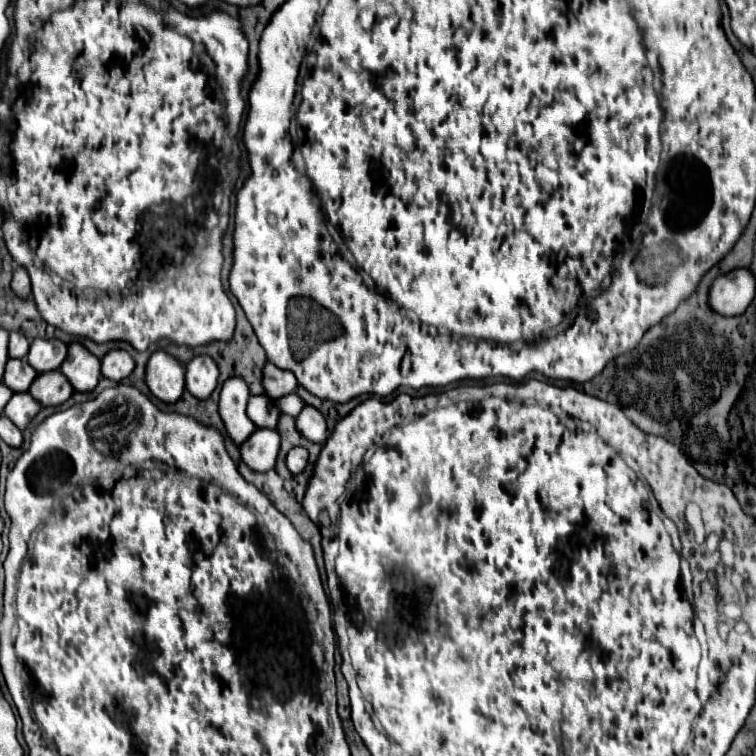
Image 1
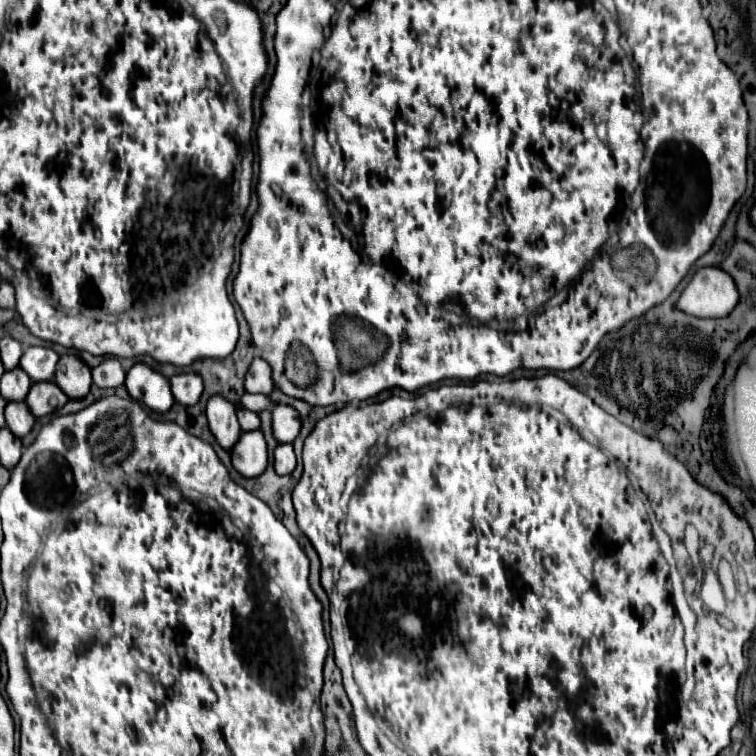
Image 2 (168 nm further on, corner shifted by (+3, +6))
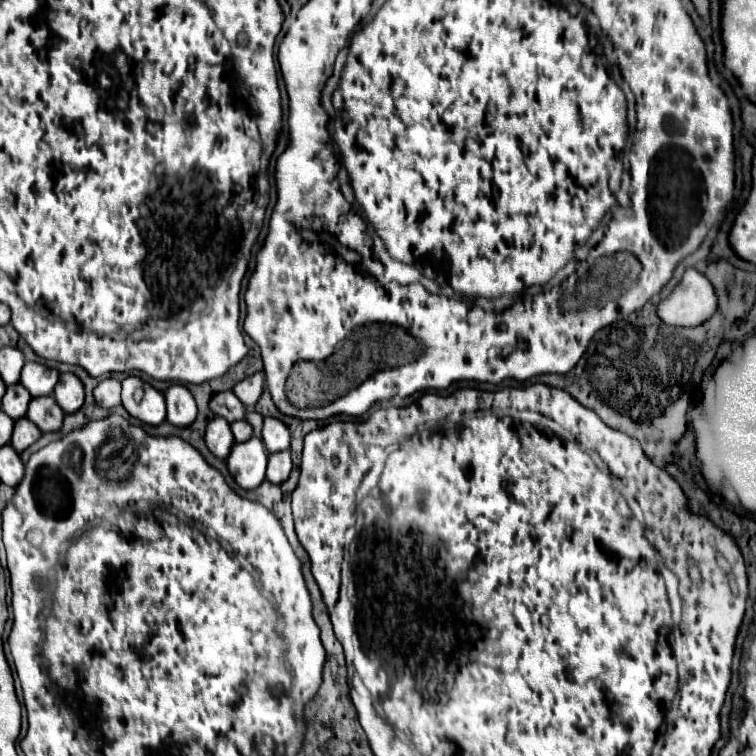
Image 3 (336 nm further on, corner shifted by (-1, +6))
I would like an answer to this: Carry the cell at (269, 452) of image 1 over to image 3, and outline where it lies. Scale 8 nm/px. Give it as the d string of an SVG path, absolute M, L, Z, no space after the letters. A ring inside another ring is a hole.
M251 437L249 441L235 443L231 455L227 457L227 467L239 487L259 487L265 479L267 469L267 451L263 447L263 441L259 437Z

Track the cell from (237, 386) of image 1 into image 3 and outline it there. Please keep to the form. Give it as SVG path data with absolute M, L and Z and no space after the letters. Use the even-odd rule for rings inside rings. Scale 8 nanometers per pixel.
M215 417L215 419L207 425L205 443L207 443L209 451L211 451L213 455L217 455L219 459L227 459L227 457L229 457L235 439L233 439L233 435L231 435L231 425L229 425L229 421L225 421L225 417Z

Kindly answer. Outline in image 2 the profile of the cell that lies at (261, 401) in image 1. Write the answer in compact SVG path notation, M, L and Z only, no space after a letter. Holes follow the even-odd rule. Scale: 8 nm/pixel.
M239 409L239 411L237 411L237 419L239 419L239 425L241 425L241 431L243 431L243 433L245 433L245 431L255 431L255 429L259 429L259 425L261 425L257 413L253 413L253 411L243 411L243 409Z

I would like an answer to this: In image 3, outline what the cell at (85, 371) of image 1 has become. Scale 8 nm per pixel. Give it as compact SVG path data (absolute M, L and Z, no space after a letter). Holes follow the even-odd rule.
M61 373L59 383L55 385L55 401L61 405L65 413L77 411L85 401L85 387L81 379L73 373Z

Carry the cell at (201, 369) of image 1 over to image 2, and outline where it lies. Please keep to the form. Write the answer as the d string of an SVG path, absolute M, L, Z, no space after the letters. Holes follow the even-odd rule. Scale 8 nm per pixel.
M181 373L169 379L173 399L185 407L191 407L199 401L203 393L203 379L195 373Z

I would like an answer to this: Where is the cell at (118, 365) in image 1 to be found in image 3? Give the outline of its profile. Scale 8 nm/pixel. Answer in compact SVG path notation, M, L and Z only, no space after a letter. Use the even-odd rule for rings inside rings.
M103 379L97 387L95 387L95 399L103 405L103 407L115 407L121 403L121 381L117 379Z

